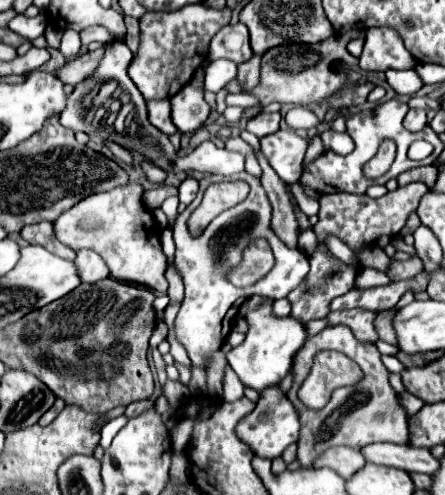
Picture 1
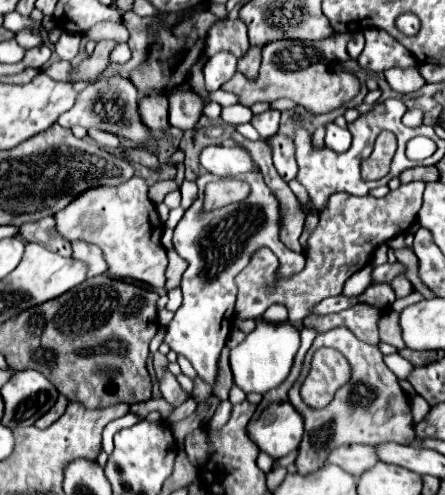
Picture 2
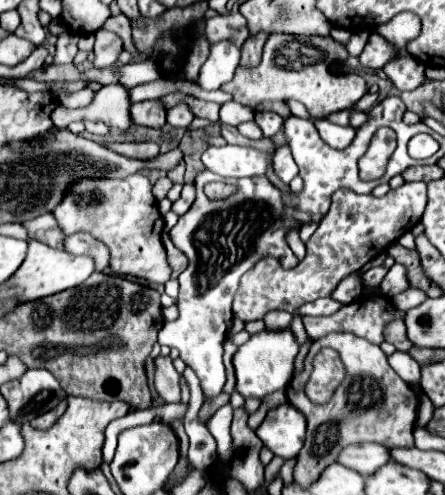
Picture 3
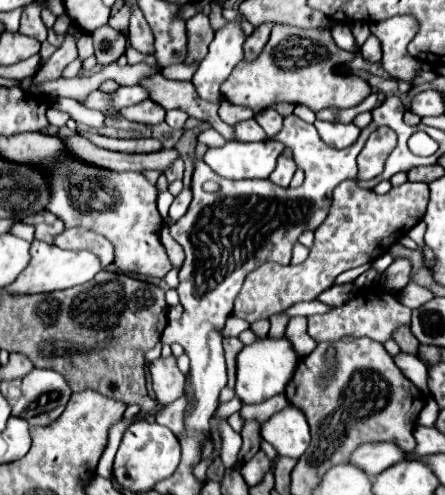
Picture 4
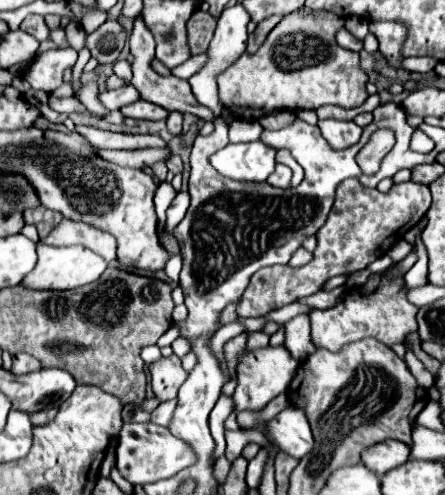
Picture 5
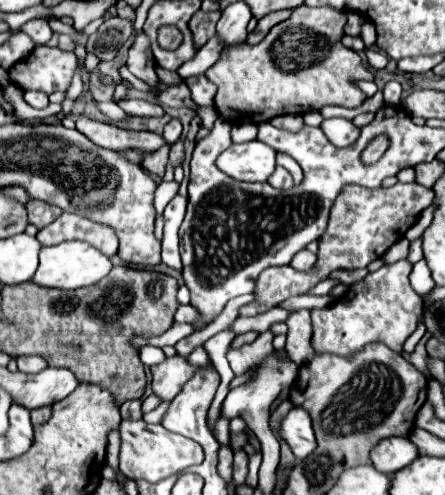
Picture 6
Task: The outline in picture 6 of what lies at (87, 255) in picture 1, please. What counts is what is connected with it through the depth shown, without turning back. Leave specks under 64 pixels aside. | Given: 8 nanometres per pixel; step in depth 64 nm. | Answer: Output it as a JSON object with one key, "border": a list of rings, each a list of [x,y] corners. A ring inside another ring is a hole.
{"border":[[[64,212],[52,224],[42,228],[36,238],[42,246],[54,246],[66,240],[84,240],[100,248],[100,252],[104,252],[106,256],[114,256],[118,252],[118,236],[110,226],[70,212]]]}

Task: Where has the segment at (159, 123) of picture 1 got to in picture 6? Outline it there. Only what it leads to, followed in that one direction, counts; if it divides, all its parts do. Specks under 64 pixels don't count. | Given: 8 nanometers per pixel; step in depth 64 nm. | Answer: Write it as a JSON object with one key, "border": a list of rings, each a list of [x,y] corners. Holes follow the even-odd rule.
{"border":[[[118,100],[116,102],[122,110],[126,110],[130,116],[162,116],[164,110],[158,104],[150,104],[146,100]]]}

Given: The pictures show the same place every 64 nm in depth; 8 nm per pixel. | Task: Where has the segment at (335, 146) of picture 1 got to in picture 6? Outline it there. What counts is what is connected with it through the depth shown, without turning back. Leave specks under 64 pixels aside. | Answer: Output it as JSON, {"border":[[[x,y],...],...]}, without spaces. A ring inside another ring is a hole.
{"border":[[[344,118],[324,120],[322,130],[334,146],[346,146],[360,136],[360,130],[352,124],[352,121],[344,120]]]}

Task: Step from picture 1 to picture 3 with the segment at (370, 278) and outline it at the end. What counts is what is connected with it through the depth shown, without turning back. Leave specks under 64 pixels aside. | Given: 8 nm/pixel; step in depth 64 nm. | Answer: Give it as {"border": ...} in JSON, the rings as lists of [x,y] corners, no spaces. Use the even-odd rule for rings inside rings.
{"border":[[[348,276],[348,278],[344,278],[344,280],[338,284],[336,292],[332,292],[330,298],[336,300],[336,302],[340,302],[340,304],[348,304],[348,302],[352,302],[356,296],[360,296],[360,294],[362,294],[360,276]]]}

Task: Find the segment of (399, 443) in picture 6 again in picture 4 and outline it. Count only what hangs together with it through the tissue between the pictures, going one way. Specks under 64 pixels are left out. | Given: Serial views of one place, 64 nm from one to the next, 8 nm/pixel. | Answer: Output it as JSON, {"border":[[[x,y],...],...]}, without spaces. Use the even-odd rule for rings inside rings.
{"border":[[[378,442],[378,444],[362,444],[352,452],[352,464],[364,468],[368,476],[378,476],[386,468],[404,460],[406,452],[398,448],[394,442]]]}

